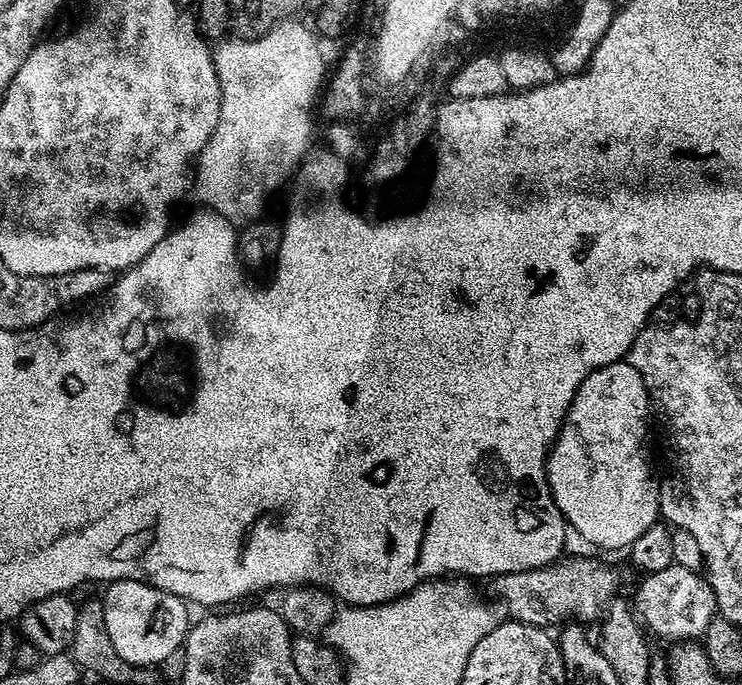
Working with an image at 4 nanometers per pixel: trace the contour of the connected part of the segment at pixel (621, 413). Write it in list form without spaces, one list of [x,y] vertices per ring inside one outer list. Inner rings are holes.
[[[627,359],[616,360],[612,364],[607,364],[591,372],[582,382],[582,386],[578,386],[568,407],[568,413],[564,415],[564,425],[560,427],[556,441],[552,444],[552,451],[548,454],[548,485],[558,510],[570,525],[571,531],[573,528],[578,535],[585,536],[590,543],[597,544],[600,548],[627,549],[639,536],[646,534],[646,530],[650,530],[650,526],[657,523],[660,516],[660,486],[657,477],[652,477],[652,464],[648,461],[648,412],[650,416],[648,391],[638,370],[634,370],[634,366],[628,363]]]

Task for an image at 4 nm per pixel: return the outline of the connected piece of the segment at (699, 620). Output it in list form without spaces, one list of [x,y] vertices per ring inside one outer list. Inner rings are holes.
[[[673,562],[666,566],[666,570],[649,572],[643,578],[645,580],[636,592],[634,612],[639,623],[653,637],[666,636],[670,640],[682,640],[703,635],[707,624],[717,615],[718,605],[714,590],[697,569]]]

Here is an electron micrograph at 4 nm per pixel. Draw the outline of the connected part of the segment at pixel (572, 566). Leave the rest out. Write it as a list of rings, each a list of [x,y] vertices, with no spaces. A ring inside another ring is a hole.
[[[570,558],[556,561],[545,568],[533,569],[530,572],[508,572],[503,576],[506,580],[516,580],[524,592],[532,592],[532,596],[541,599],[548,613],[549,623],[558,619],[571,618],[582,622],[599,619],[605,608],[617,595],[618,576],[610,568],[600,568],[594,560],[588,558]]]

